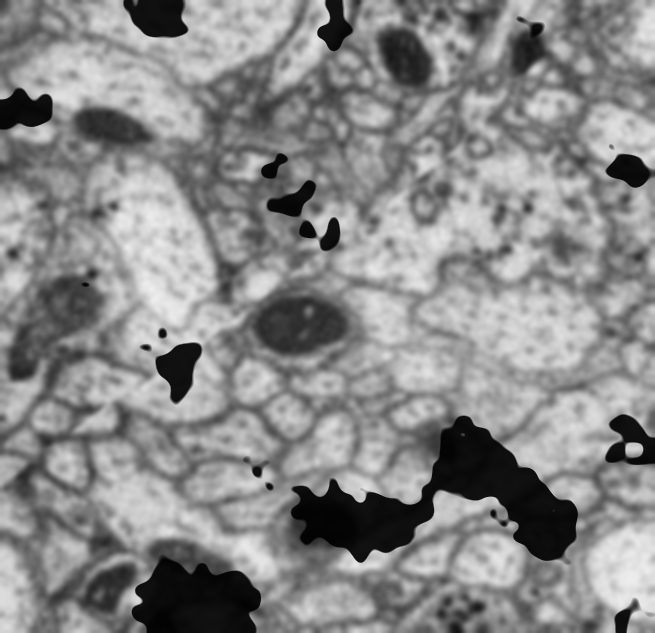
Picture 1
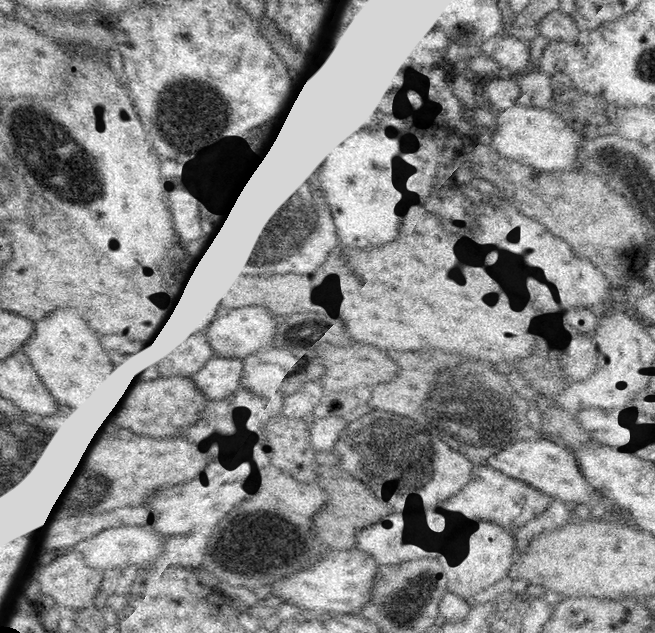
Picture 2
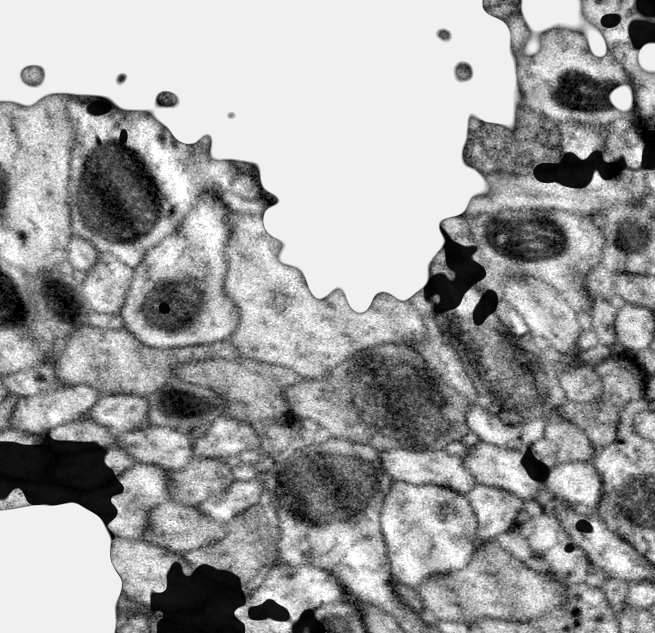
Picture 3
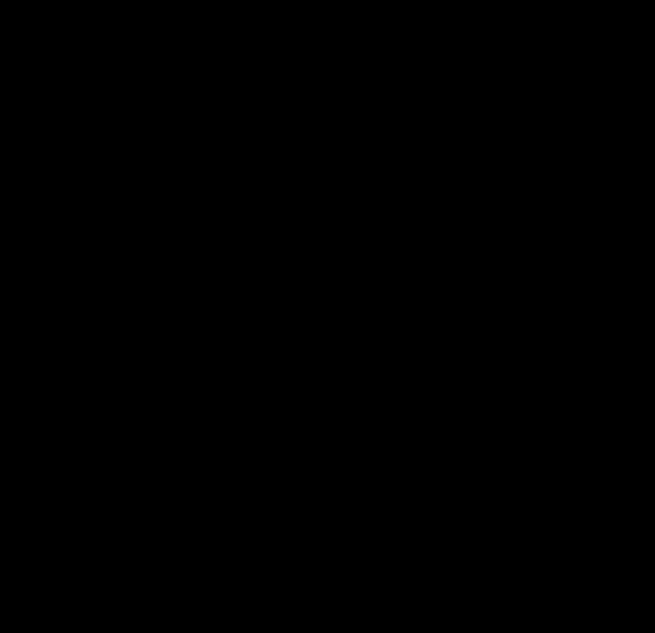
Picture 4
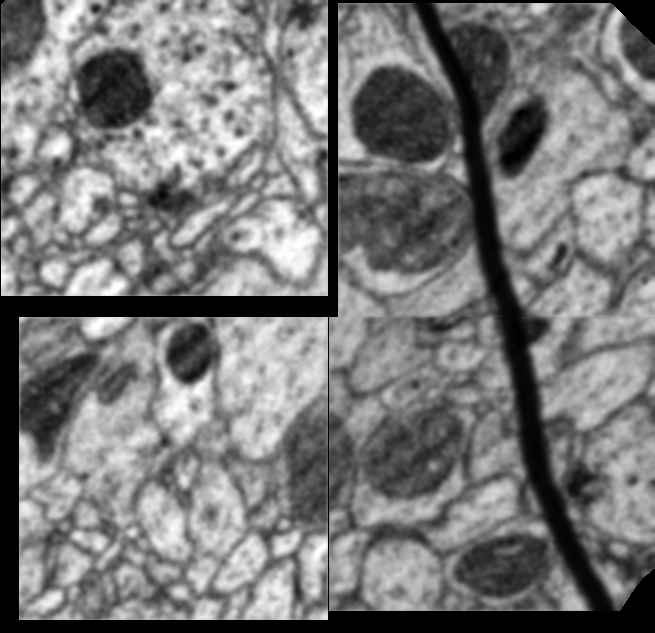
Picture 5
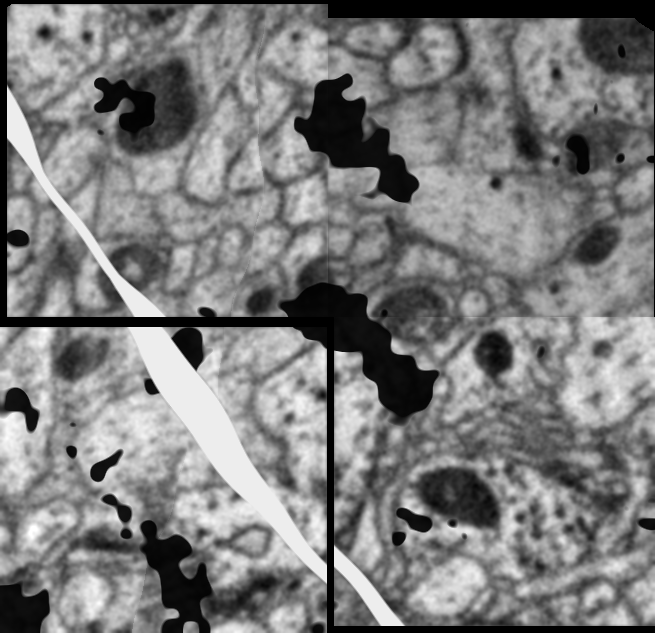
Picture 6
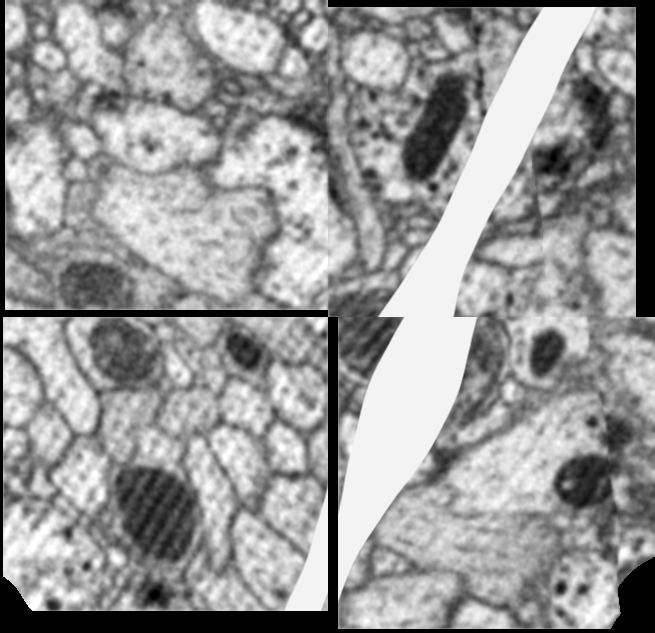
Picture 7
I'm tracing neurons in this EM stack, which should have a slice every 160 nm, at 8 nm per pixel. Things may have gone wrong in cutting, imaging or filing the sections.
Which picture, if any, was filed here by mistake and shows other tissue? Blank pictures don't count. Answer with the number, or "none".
none

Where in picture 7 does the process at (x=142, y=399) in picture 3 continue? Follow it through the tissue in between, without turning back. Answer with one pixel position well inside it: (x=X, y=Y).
(x=300, y=396)

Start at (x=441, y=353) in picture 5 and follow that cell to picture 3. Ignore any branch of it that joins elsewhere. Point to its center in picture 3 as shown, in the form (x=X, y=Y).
(x=227, y=437)

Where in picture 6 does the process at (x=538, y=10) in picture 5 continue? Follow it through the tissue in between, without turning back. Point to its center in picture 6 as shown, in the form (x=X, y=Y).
(x=634, y=190)

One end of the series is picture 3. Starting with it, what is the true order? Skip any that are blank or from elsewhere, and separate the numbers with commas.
3, 5, 2, 7, 6, 1

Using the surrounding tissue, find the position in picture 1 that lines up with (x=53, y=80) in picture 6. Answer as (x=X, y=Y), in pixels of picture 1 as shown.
(x=357, y=628)

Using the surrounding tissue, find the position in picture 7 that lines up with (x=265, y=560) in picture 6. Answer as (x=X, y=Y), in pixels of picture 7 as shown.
(x=254, y=112)

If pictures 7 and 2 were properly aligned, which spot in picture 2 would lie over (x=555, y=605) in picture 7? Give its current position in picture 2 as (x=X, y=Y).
(x=3, y=286)

